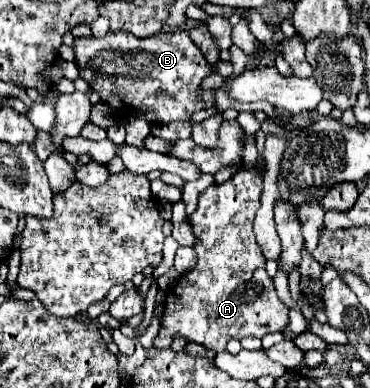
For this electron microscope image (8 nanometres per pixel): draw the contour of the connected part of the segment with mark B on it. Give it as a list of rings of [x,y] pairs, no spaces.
[[[108,32],[104,38],[78,38],[74,44],[80,76],[98,90],[102,102],[120,114],[136,114],[150,124],[188,122],[194,112],[214,106],[214,90],[200,92],[200,82],[212,70],[190,40],[188,32],[160,32],[150,38],[136,38],[130,32]]]

